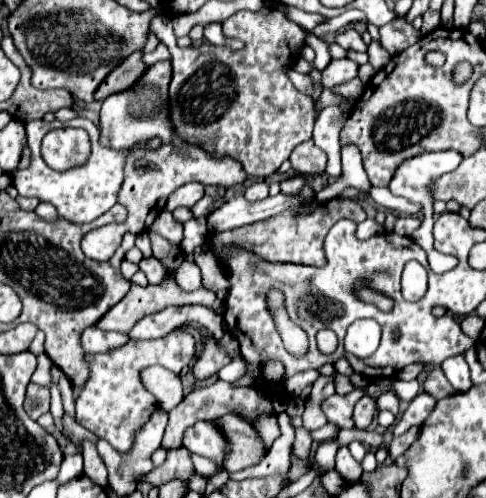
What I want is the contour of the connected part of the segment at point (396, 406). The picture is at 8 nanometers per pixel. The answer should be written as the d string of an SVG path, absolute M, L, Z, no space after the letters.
M392 390L380 394L380 398L378 398L378 410L390 410L392 414L398 416L398 412L400 412L400 398Z

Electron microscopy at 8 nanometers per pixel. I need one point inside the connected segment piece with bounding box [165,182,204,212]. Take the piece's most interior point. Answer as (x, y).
(189, 194)

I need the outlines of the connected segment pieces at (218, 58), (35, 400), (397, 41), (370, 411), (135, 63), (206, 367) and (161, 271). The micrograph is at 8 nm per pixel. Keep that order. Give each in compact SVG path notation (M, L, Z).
M262 8L258 12L236 12L224 20L224 36L244 42L242 50L230 50L228 46L212 46L208 42L198 46L180 48L172 32L172 20L159 14L150 22L150 32L168 46L172 56L172 82L170 82L170 108L172 122L182 140L206 148L206 152L222 156L230 154L242 162L250 176L270 176L290 156L290 152L304 140L312 138L314 126L314 100L300 94L288 78L292 60L300 58L300 50L306 44L306 30L288 20L278 8Z
M30 382L24 400L24 410L32 420L38 420L44 412L50 410L50 390L46 386Z
M397 17L392 22L379 28L381 44L391 56L398 54L420 40L422 33L414 29L405 17Z
M364 394L356 402L356 408L354 408L354 424L356 424L356 428L368 428L370 422L374 420L374 414L376 414L376 398Z
M134 52L118 68L114 68L114 72L110 72L110 76L98 86L96 98L104 100L106 96L110 96L114 92L122 92L122 90L130 88L142 76L144 70L146 70L146 66L142 64L142 52Z
M208 336L206 338L206 346L204 346L204 350L202 350L202 354L196 360L196 364L194 364L192 370L194 370L196 378L208 378L208 376L216 374L228 362L230 362L228 354L222 348L216 346L216 340L212 336Z
M153 256L149 258L142 258L142 260L140 260L140 270L146 274L146 278L148 278L150 284L160 284L160 282L164 282L164 278L168 276L166 266L162 264L162 260L158 260Z

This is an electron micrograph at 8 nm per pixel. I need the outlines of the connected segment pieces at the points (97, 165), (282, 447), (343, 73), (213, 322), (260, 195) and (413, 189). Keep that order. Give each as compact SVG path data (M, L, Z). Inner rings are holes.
M86 118L72 120L76 128L84 128L92 140L92 156L88 156L86 164L80 168L70 168L66 172L52 170L42 156L40 156L40 142L44 134L48 134L54 128L60 128L62 122L46 122L46 120L28 120L26 122L26 134L28 134L28 146L32 152L30 164L24 170L14 170L12 180L18 188L20 196L32 196L42 202L50 202L56 206L58 214L72 222L92 222L98 216L102 216L106 210L110 210L116 204L118 188L122 186L122 168L126 164L126 152L114 152L110 148L104 148L98 144L98 126Z
M280 412L276 420L280 426L280 438L272 444L270 452L266 454L266 460L262 460L256 466L250 466L248 470L230 474L232 480L244 480L250 476L288 476L286 472L290 470L290 448L294 442L294 428L290 426L290 418L286 412Z
M344 58L344 60L332 60L330 66L322 70L322 86L324 88L336 88L352 78L358 76L358 64Z
M170 306L160 310L158 314L146 316L140 322L134 324L134 328L128 332L130 340L154 340L154 338L162 338L168 332L172 332L178 326L190 324L190 322L198 322L202 326L206 326L210 330L210 334L220 340L226 334L226 326L222 326L224 318L216 316L210 308L206 306Z
M254 182L252 186L246 188L248 200L264 200L266 197L268 197L268 184L266 182Z
M454 150L424 152L424 154L420 154L420 156L414 156L414 158L410 158L410 160L402 162L402 164L400 164L400 168L396 170L394 178L392 178L392 180L390 180L390 184L388 184L388 188L390 188L390 192L392 192L394 196L402 196L402 198L406 198L406 200L410 200L410 202L414 202L414 204L420 204L420 206L422 206L424 219L421 226L414 231L413 237L426 251L429 266L436 273L443 273L453 269L457 265L458 260L456 257L449 255L448 262L448 256L446 258L445 254L438 252L433 247L434 194L430 192L430 188L432 188L430 184L432 184L434 180L438 180L440 176L444 176L446 172L456 170L456 168L460 166L460 162L462 162L462 160L464 160L464 156L462 156L462 154L458 154L458 152L454 152Z

